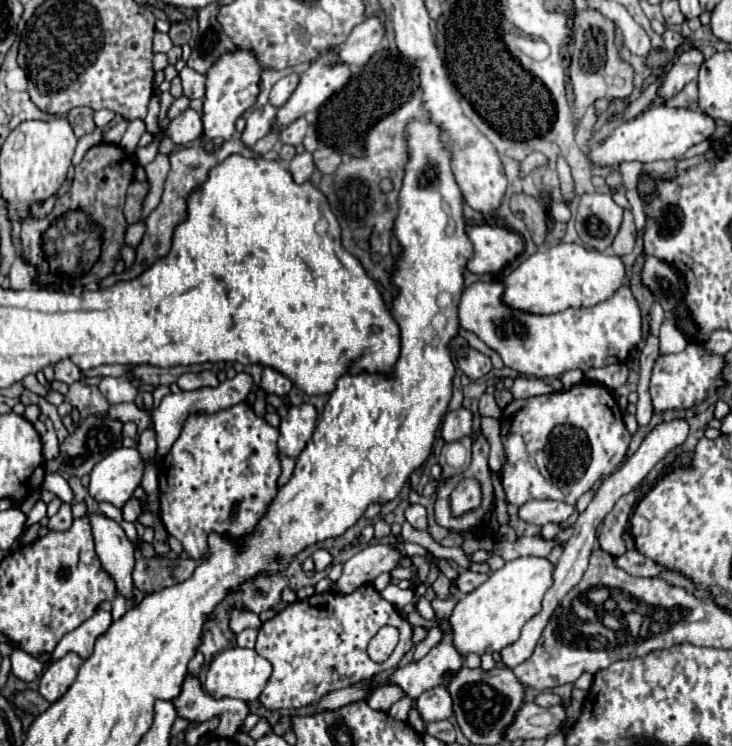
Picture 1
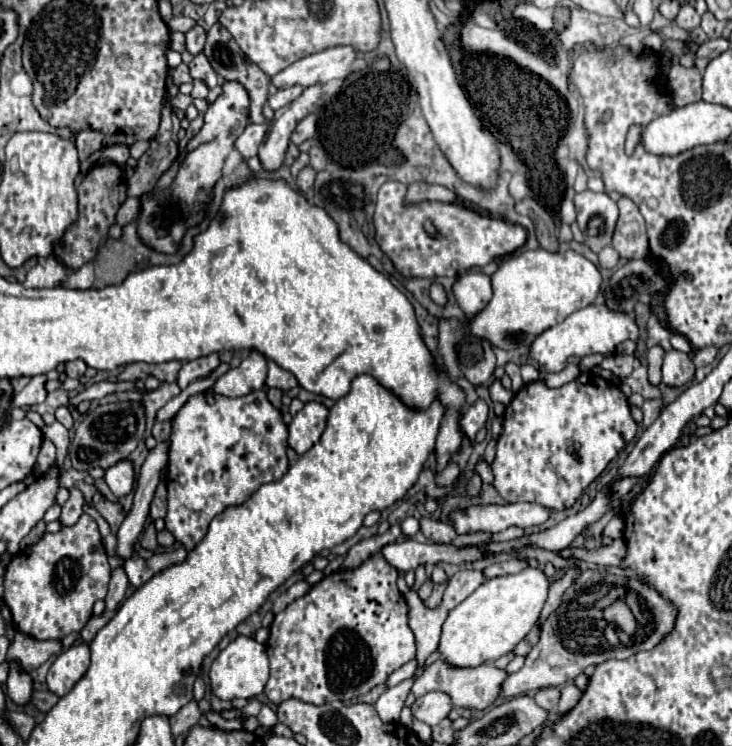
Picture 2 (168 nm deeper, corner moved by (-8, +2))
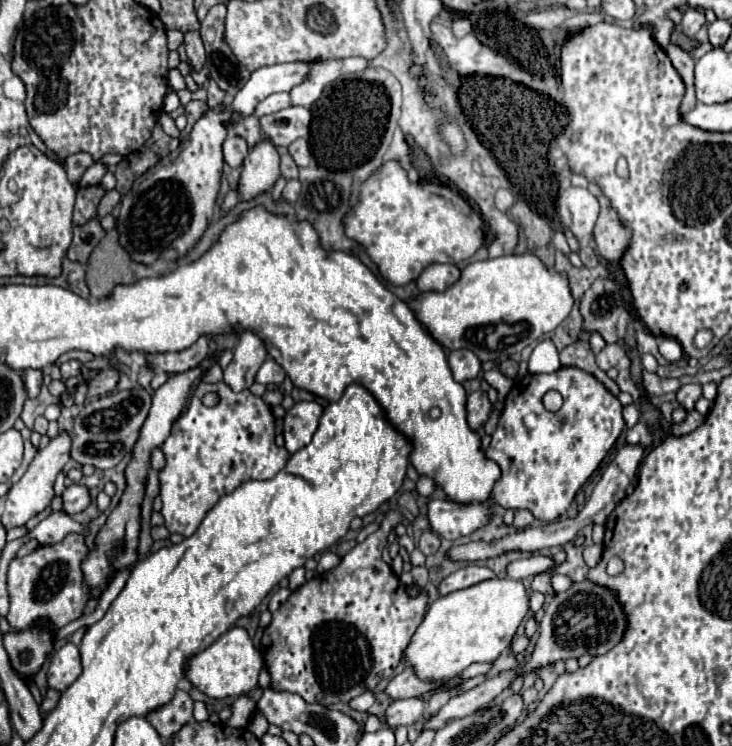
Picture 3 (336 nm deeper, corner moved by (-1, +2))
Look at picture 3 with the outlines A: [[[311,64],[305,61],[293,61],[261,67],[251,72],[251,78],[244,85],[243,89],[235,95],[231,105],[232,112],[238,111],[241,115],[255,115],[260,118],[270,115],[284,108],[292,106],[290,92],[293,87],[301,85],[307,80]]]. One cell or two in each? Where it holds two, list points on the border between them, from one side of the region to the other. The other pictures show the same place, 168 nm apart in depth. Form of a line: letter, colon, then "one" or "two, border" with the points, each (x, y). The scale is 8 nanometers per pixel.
A: two, border (289, 92), (280, 91), (269, 94), (255, 107), (254, 111)

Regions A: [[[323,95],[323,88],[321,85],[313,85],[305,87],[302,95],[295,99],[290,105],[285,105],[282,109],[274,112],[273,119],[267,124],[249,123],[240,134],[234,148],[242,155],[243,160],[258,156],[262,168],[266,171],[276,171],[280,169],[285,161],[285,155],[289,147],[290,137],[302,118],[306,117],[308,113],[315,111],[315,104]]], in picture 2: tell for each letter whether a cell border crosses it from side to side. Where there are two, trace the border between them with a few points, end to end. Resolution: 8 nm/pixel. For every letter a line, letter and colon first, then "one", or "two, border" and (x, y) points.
A: two, border (267, 124), (263, 141), (257, 148), (257, 154)

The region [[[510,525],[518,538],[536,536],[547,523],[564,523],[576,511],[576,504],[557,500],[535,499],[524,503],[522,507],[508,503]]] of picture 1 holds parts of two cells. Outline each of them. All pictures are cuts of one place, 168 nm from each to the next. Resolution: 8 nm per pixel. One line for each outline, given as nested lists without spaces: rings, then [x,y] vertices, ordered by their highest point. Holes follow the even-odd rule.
[[[535,499],[519,507],[519,518],[542,528],[547,523],[564,523],[576,511],[576,504],[557,500]]]
[[[508,503],[507,506],[508,514],[509,514],[509,522],[510,525],[516,532],[518,538],[520,537],[532,537],[536,536],[540,532],[540,526],[532,525],[531,523],[526,523],[519,517],[519,507],[516,505],[512,505],[512,503]]]

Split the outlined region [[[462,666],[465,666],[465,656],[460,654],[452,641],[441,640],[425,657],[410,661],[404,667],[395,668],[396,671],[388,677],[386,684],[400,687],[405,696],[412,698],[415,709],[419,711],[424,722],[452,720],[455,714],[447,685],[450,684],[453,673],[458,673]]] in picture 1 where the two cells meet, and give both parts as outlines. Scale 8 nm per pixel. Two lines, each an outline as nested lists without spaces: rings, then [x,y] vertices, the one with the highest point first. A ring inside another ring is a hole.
[[[441,640],[425,657],[395,668],[386,684],[400,687],[405,696],[415,701],[428,689],[449,685],[453,673],[458,673],[462,666],[465,666],[465,656],[452,641]]]
[[[446,685],[426,690],[415,699],[414,706],[424,722],[454,719],[453,700]]]

